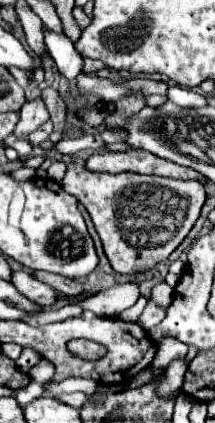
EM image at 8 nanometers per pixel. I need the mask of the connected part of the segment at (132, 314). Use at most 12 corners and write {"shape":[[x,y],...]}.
{"shape":[[141,295],[133,307],[119,315],[123,321],[139,319],[147,305],[147,297]]}

